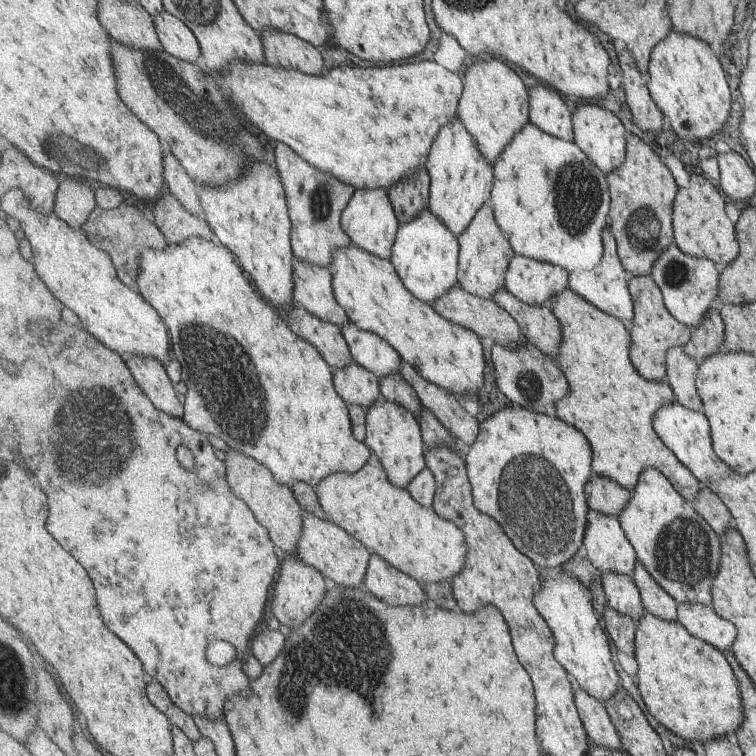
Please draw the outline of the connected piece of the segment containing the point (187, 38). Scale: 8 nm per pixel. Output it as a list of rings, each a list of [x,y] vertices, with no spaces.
[[[165,10],[156,16],[155,24],[163,50],[188,63],[201,62],[201,45],[184,20]]]

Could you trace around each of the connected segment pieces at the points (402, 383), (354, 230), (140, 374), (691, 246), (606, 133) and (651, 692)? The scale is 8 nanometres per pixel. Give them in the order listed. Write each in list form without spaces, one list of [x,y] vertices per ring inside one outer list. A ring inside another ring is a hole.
[[[401,373],[388,374],[381,379],[382,394],[389,400],[402,404],[419,419],[423,404],[412,384]]]
[[[384,188],[356,189],[342,216],[342,225],[350,234],[353,243],[386,259],[392,258],[394,240],[401,222],[390,199],[389,190]]]
[[[141,355],[127,357],[127,364],[153,404],[171,417],[180,418],[183,403],[179,402],[179,394],[175,390],[174,381],[167,374],[166,365],[155,357]]]
[[[701,174],[690,175],[690,185],[678,192],[674,204],[674,242],[692,257],[714,260],[721,268],[734,262],[740,253],[736,226],[725,212],[725,198]]]
[[[579,102],[574,111],[574,141],[587,156],[607,175],[622,166],[626,159],[628,131],[617,114],[595,102]]]
[[[645,610],[642,614],[642,618],[637,622],[638,629],[636,630],[636,643],[635,643],[635,659],[638,663],[638,673],[636,684],[639,688],[642,700],[649,710],[650,714],[664,727],[669,729],[675,735],[695,742],[698,740],[701,744],[705,744],[708,740],[715,740],[723,735],[731,736],[736,738],[737,730],[742,726],[743,719],[745,719],[744,706],[742,704],[742,693],[738,678],[735,674],[734,668],[731,666],[730,661],[727,660],[724,651],[717,648],[715,645],[709,644],[704,640],[698,639],[693,636],[685,625],[681,621],[669,622],[668,620],[662,619],[660,616],[653,615],[649,611]]]

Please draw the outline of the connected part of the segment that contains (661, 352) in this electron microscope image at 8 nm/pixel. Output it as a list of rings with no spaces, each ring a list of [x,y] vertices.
[[[651,275],[630,276],[630,293],[634,300],[634,319],[631,333],[631,356],[634,365],[646,379],[665,381],[668,378],[668,351],[690,342],[693,329],[677,320],[667,308],[662,288]]]

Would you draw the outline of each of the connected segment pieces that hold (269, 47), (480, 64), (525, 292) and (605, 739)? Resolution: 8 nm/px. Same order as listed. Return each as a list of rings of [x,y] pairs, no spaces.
[[[267,29],[261,35],[266,52],[265,62],[310,75],[320,75],[326,71],[323,54],[300,36],[279,29]]]
[[[487,55],[479,57],[464,74],[458,116],[476,138],[486,159],[494,166],[514,136],[530,122],[530,91],[521,76],[503,59]]]
[[[516,253],[507,271],[505,286],[518,299],[523,300],[524,303],[532,305],[550,304],[550,300],[555,295],[561,295],[570,286],[569,272],[562,266],[554,265],[547,261],[541,262],[540,260]]]
[[[577,680],[573,682],[575,684],[574,699],[591,743],[624,750],[622,738],[605,704],[576,685]]]

